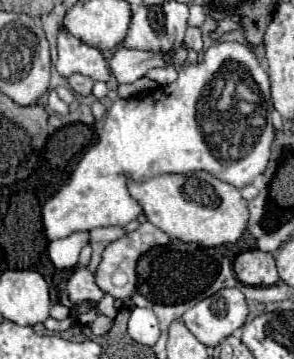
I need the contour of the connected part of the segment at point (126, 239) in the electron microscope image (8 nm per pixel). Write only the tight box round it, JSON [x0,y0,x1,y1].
[96,222,170,300]

